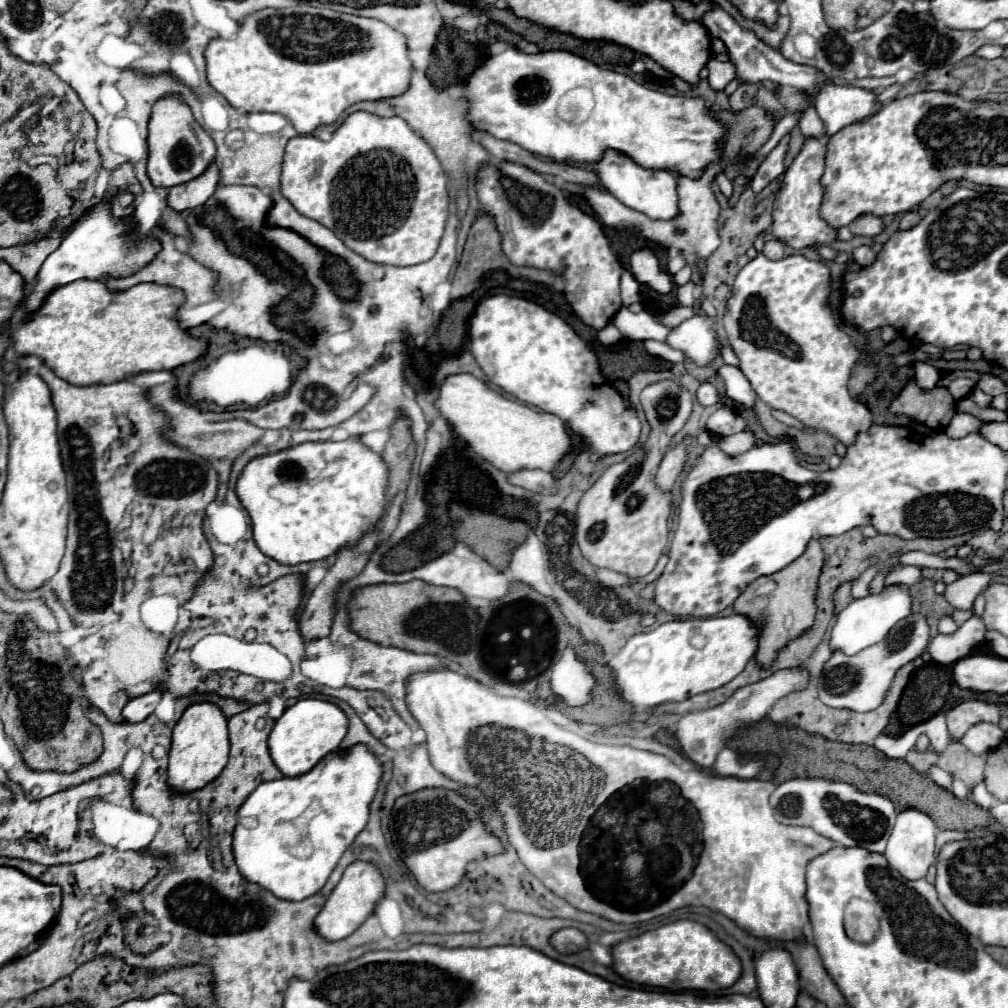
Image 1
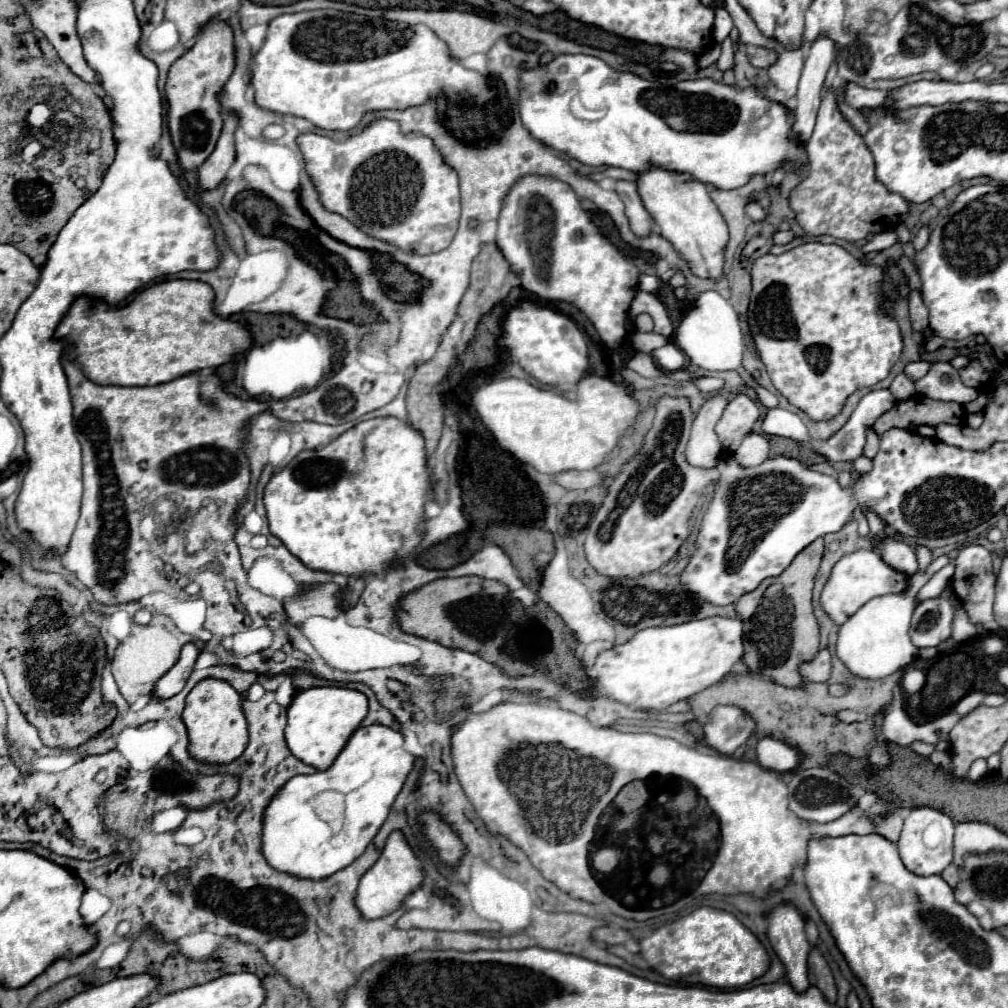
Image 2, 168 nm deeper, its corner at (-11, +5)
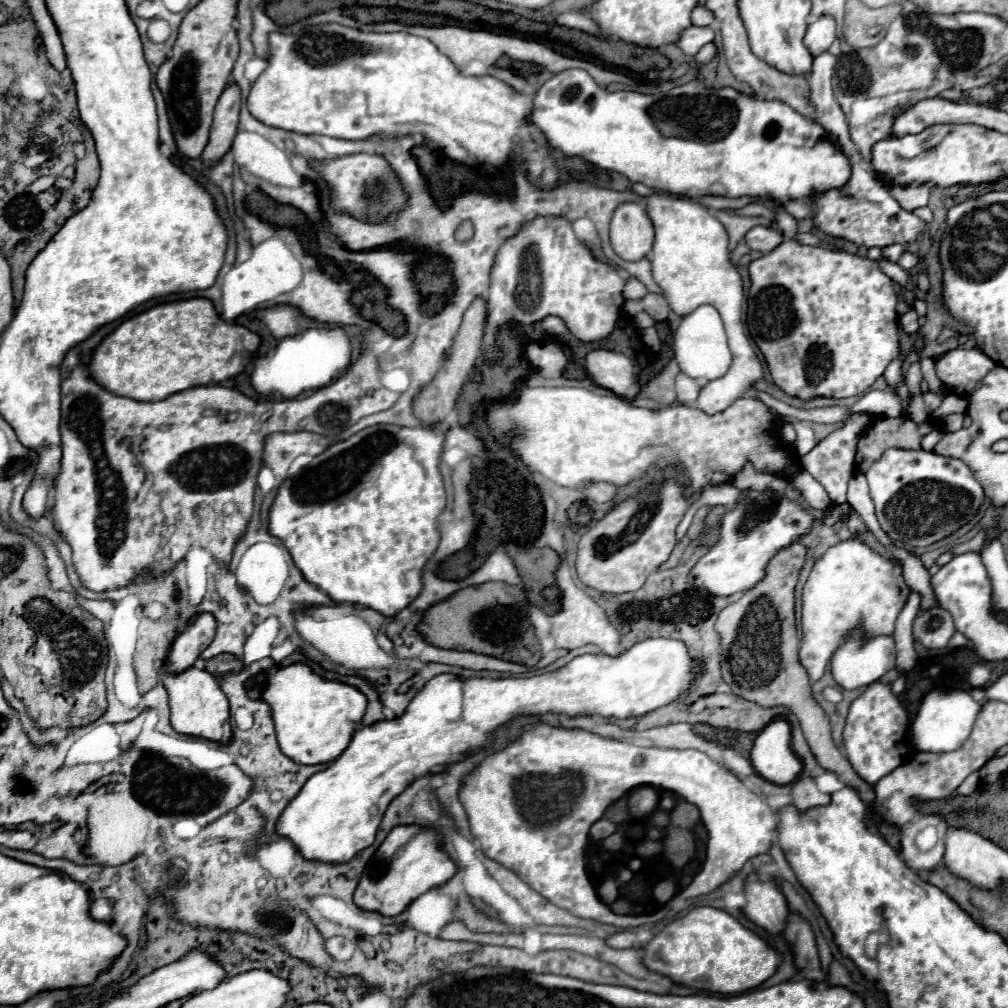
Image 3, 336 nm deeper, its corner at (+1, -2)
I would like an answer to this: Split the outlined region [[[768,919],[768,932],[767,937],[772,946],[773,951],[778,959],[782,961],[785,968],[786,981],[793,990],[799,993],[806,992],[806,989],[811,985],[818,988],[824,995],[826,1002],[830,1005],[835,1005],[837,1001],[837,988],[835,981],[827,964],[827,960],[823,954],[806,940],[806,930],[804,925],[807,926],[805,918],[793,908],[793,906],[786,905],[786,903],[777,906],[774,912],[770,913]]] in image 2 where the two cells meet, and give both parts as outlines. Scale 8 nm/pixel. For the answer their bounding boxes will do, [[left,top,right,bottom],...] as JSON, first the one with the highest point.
[[767,903,812,992],[807,946,837,1005]]

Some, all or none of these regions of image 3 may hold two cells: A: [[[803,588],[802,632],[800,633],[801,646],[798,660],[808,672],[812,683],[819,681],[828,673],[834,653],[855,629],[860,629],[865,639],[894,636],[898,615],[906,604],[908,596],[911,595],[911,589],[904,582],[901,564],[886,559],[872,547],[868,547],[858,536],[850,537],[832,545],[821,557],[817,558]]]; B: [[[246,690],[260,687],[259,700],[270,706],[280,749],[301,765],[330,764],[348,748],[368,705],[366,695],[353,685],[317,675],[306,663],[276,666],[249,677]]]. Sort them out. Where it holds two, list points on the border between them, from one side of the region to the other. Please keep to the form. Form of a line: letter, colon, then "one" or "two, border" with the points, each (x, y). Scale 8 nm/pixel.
A: one
B: one

